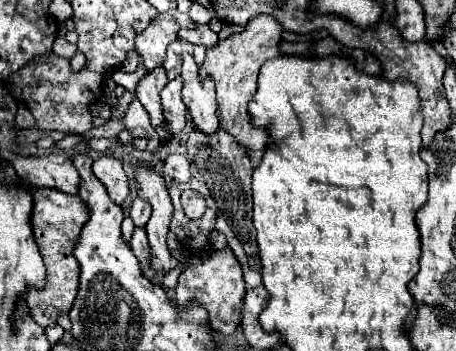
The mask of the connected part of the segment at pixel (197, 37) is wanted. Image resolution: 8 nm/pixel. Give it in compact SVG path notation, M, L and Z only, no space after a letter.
M198 24L192 30L180 30L178 38L186 40L190 44L204 44L204 46L214 46L218 40L216 32L212 32L210 26L206 26L206 24Z

